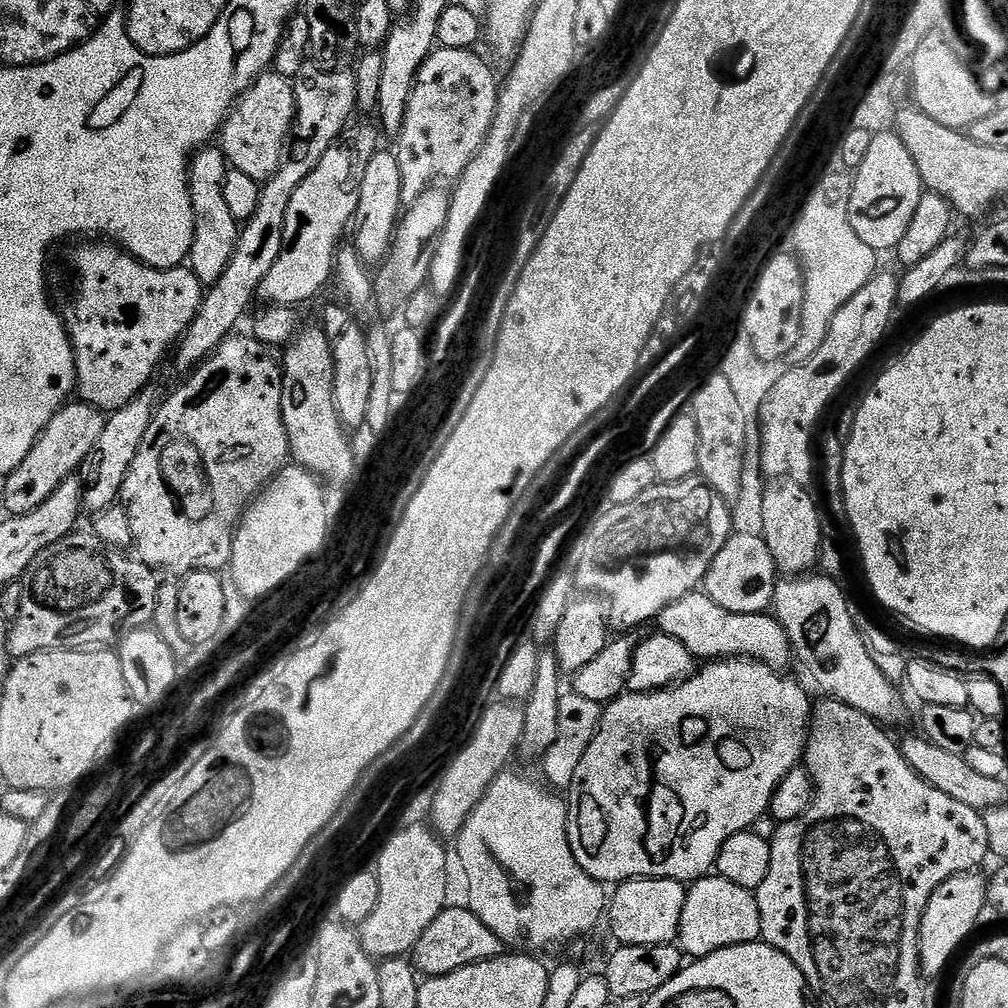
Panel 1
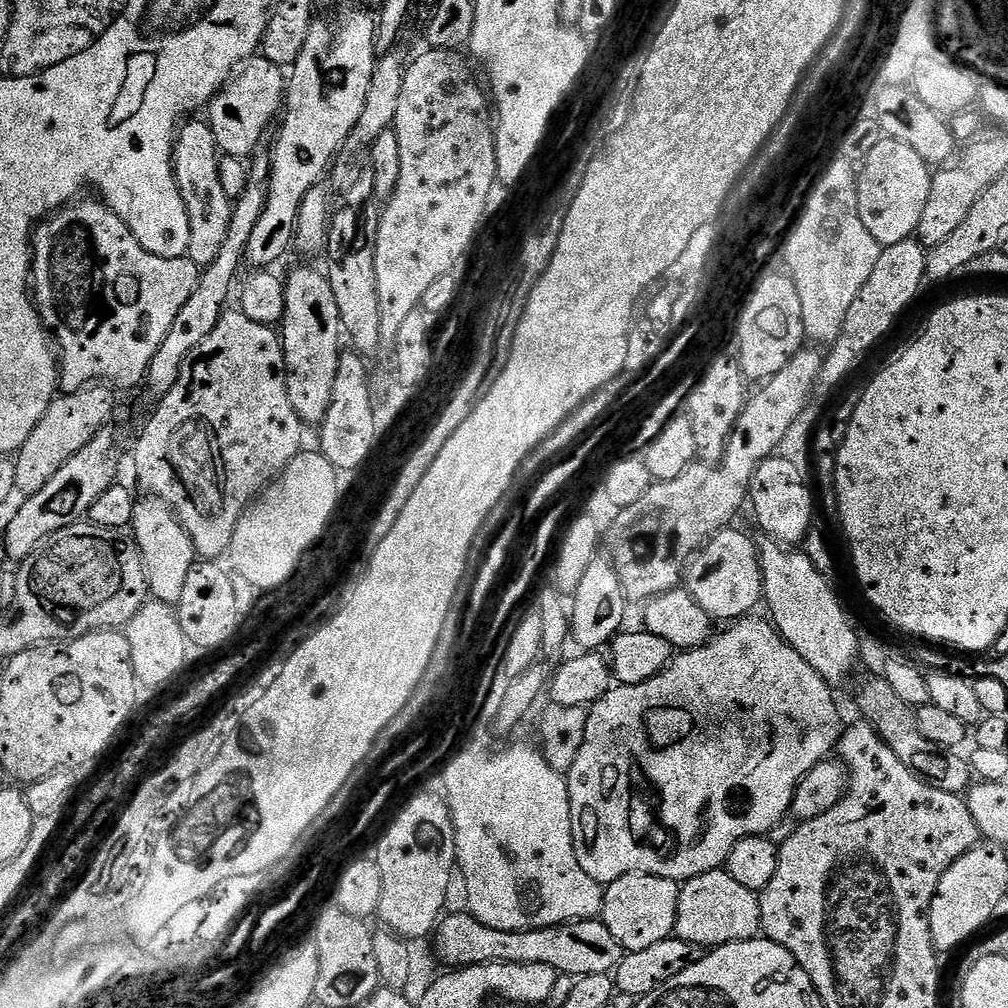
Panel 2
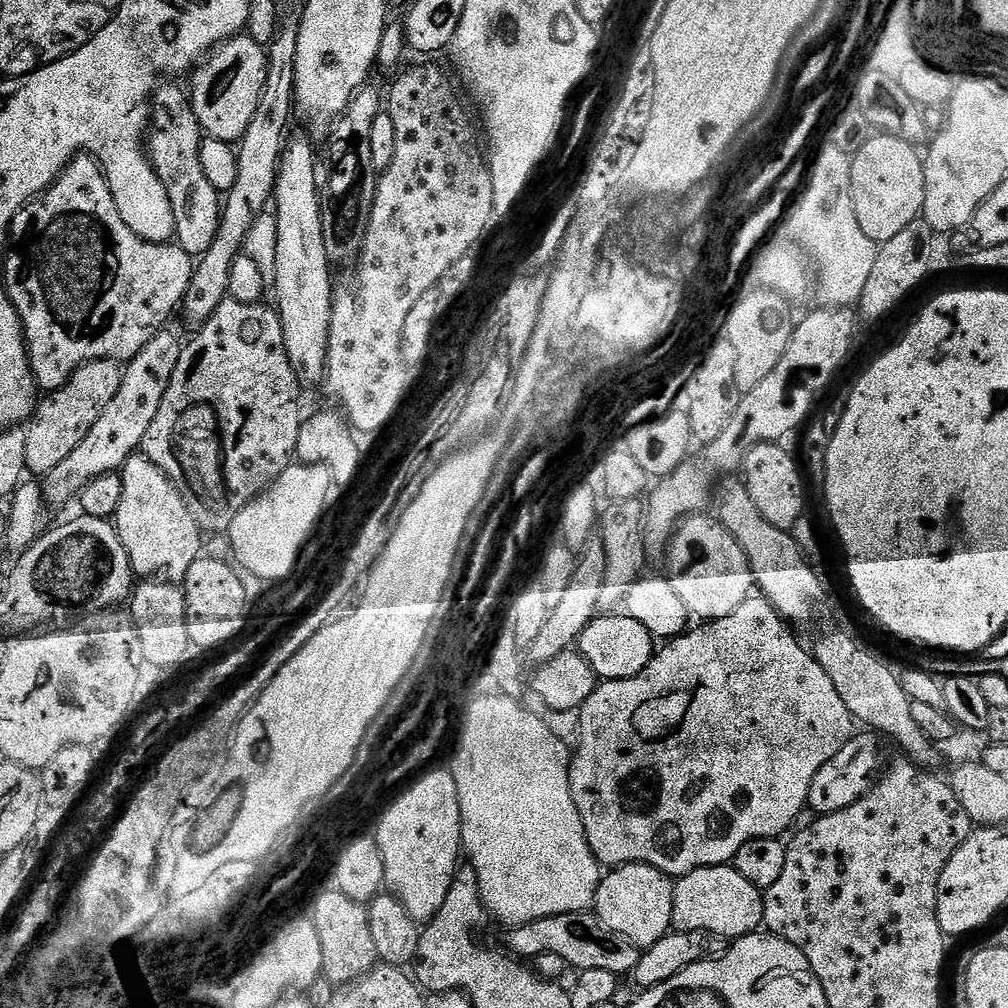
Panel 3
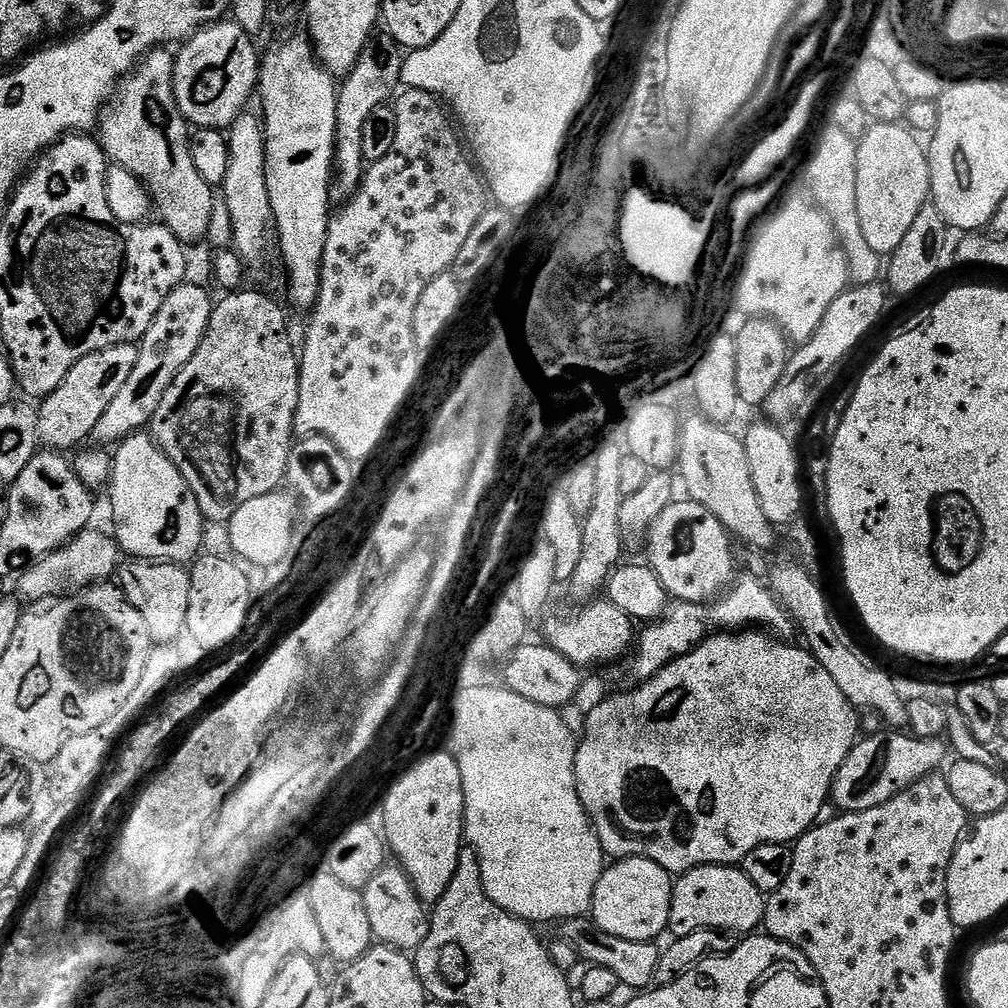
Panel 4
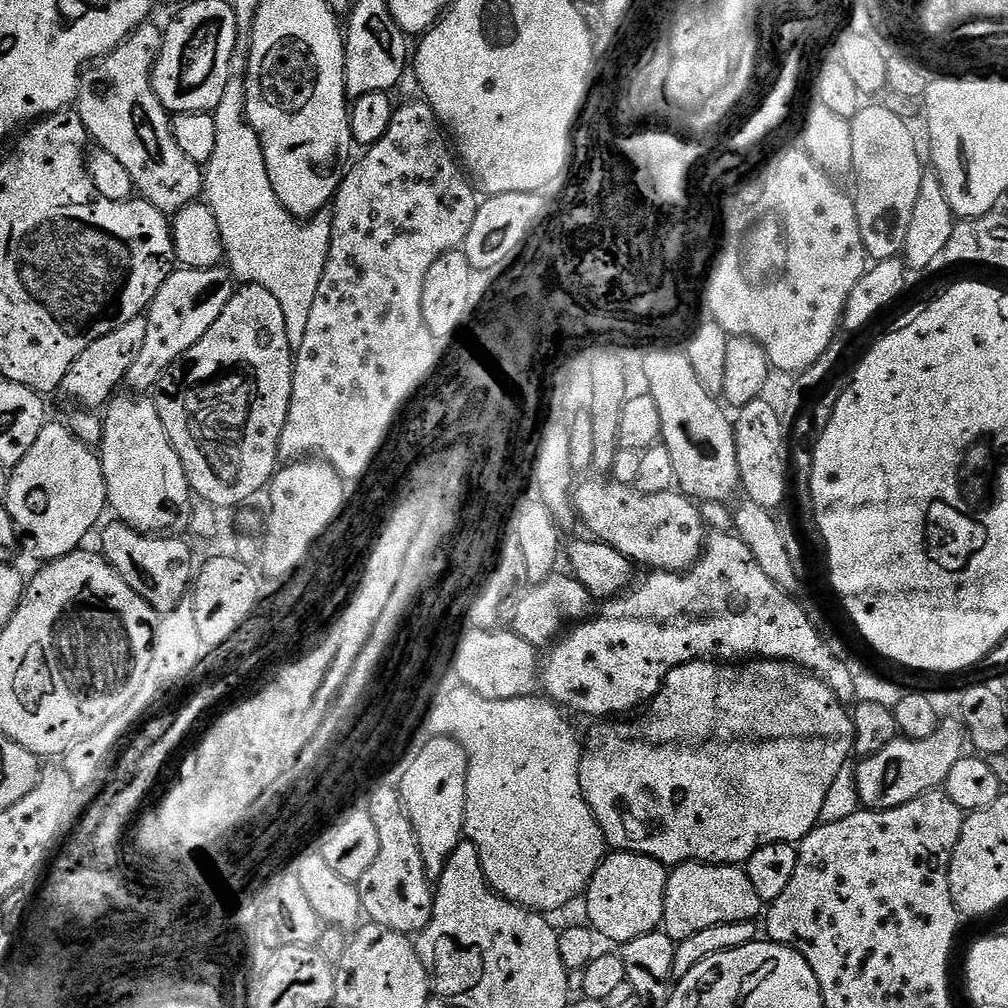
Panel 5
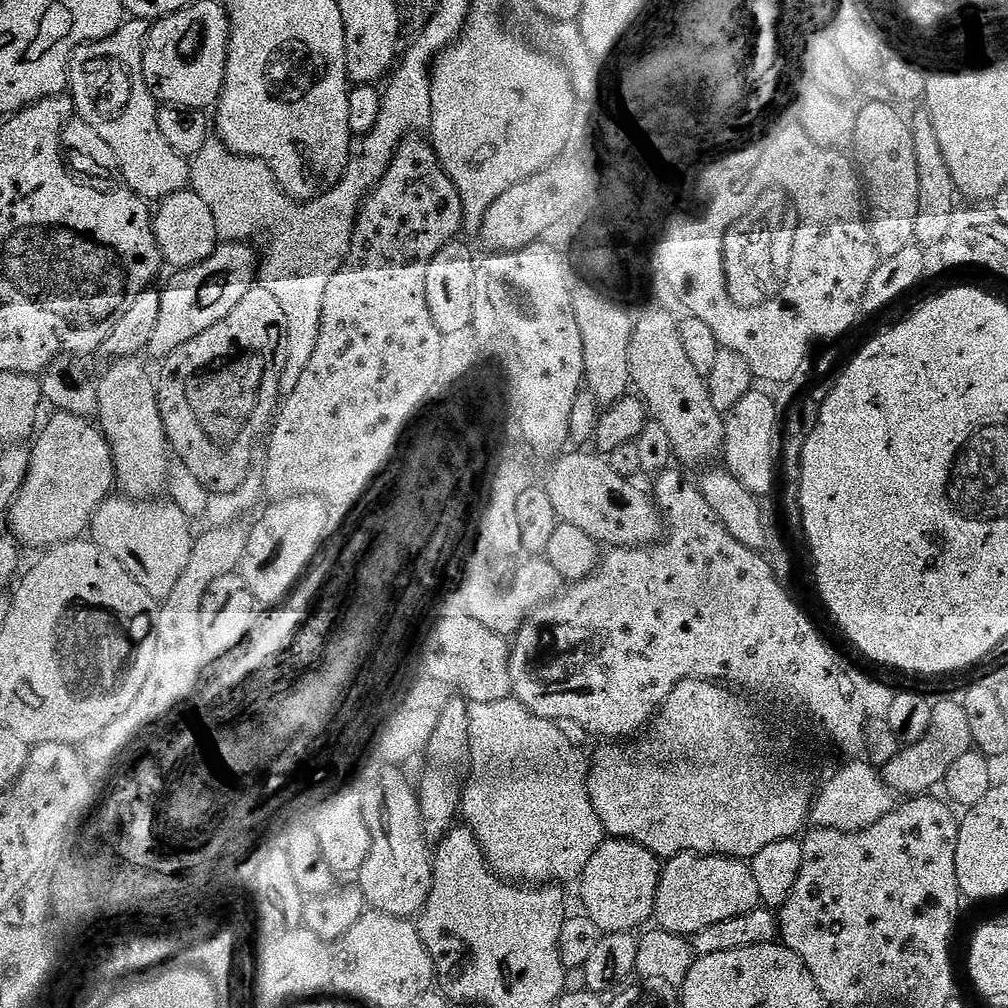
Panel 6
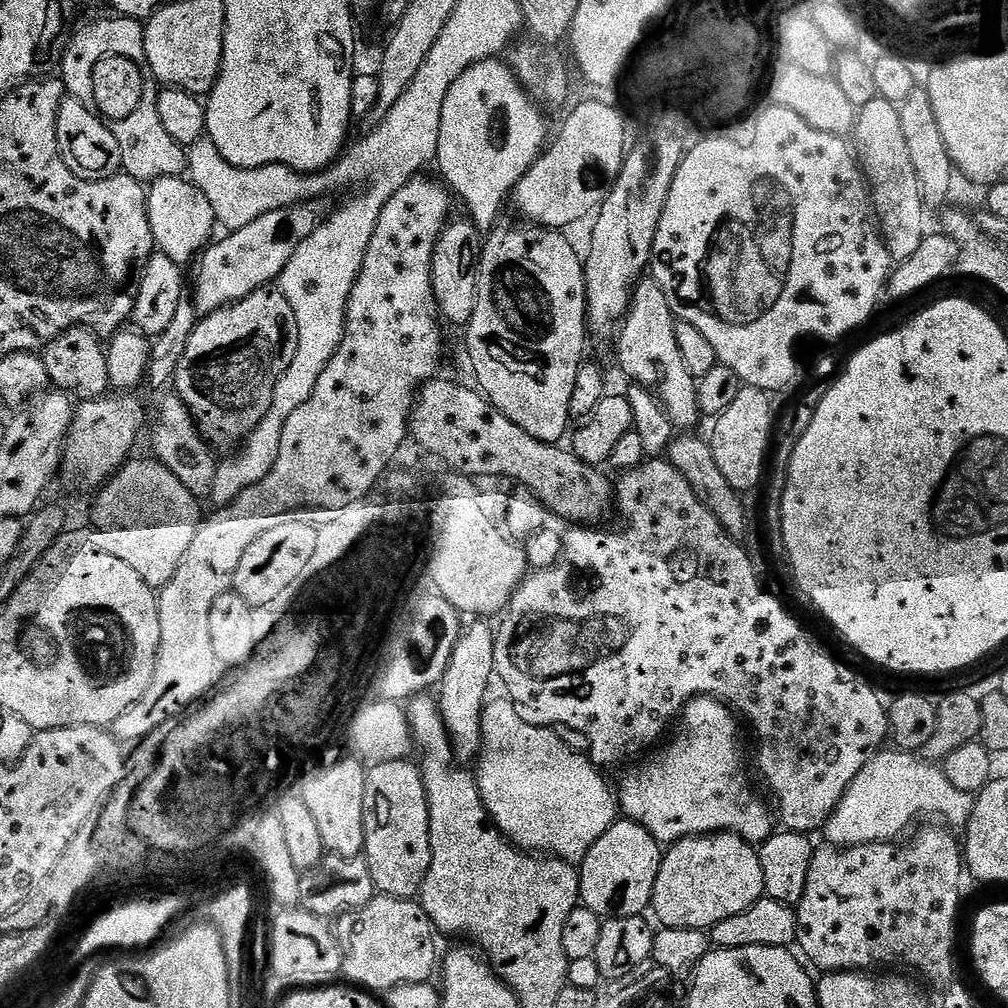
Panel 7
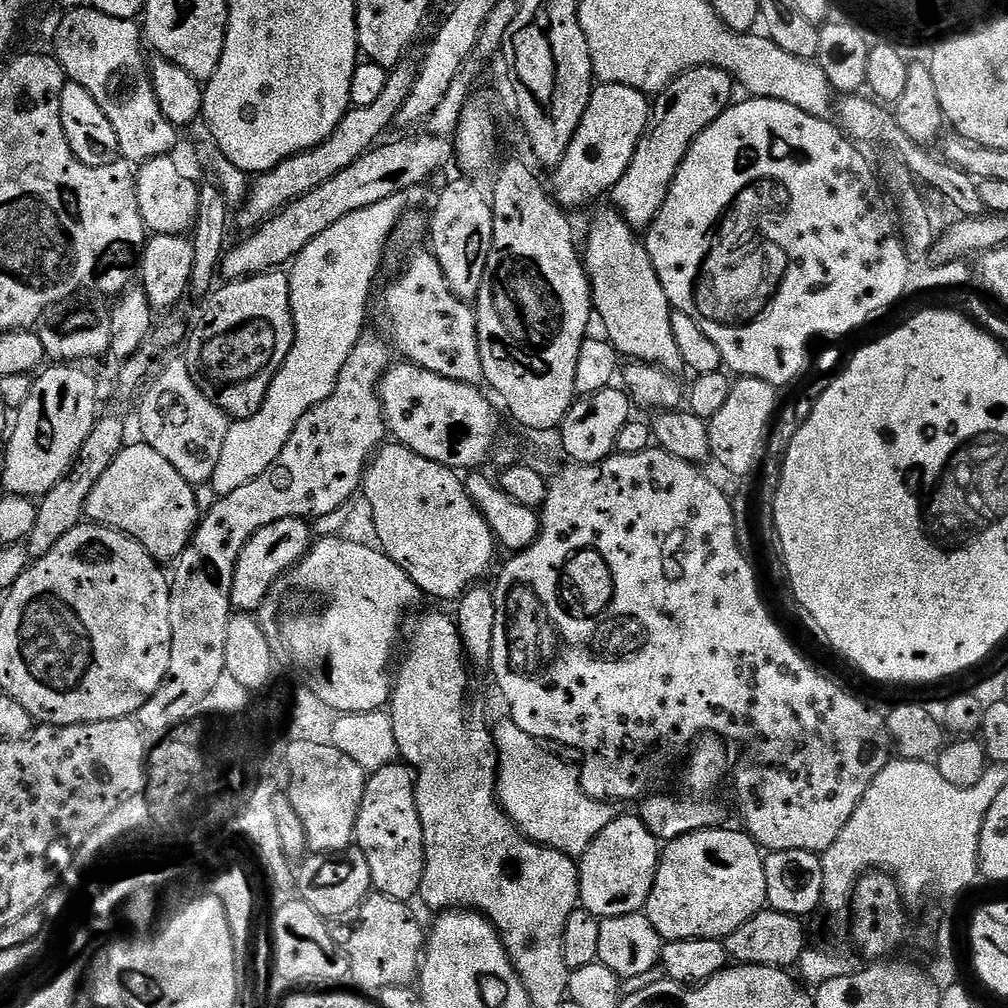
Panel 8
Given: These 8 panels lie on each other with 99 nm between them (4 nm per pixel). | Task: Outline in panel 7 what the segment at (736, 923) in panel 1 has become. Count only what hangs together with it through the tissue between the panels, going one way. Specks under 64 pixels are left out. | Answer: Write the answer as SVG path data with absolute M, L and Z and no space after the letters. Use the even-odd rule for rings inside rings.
M714 832L707 836L688 836L685 840L678 840L663 853L650 908L653 913L656 911L663 927L710 930L718 922L734 918L734 914L742 914L764 895L759 851L733 832Z

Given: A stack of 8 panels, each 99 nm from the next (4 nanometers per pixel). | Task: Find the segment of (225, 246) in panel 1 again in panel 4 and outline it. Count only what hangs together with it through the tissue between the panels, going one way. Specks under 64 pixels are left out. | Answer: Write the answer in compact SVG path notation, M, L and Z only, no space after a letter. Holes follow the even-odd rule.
M167 47L153 48L146 53L140 63L119 81L112 93L112 99L104 105L104 111L98 121L98 139L109 161L124 167L144 182L147 195L152 197L155 211L160 211L159 219L164 227L171 230L180 243L185 246L196 244L212 228L212 211L218 208L218 200L212 197L213 185L198 174L194 166L194 158L190 158L190 125L180 112L178 102L174 98L172 75L176 65L176 57Z

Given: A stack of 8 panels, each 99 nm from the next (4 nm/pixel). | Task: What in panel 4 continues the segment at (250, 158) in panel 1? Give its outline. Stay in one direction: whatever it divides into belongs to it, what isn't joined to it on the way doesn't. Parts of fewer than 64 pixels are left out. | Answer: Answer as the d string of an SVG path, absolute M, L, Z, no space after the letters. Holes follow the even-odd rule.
M224 18L214 24L205 24L196 29L187 40L179 45L180 52L175 53L176 65L172 75L174 98L178 102L181 114L189 125L196 128L231 129L232 123L249 107L248 99L253 99L260 83L261 53L256 53L256 40L242 26L231 19Z

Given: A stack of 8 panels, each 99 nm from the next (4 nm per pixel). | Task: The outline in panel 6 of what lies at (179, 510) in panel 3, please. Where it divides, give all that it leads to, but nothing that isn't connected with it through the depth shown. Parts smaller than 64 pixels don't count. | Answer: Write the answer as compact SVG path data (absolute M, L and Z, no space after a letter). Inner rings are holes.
M121 356L111 361L104 377L99 377L98 424L112 446L119 491L133 498L152 498L165 487L170 445L160 413L157 381L142 361L140 356Z

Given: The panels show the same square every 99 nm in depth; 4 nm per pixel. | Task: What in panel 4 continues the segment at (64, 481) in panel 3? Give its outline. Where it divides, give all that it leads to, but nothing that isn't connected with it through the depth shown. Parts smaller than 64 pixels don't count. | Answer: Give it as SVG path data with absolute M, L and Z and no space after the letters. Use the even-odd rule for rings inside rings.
M185 282L172 291L170 298L162 302L162 310L150 322L150 330L138 342L140 353L138 362L134 362L134 371L130 379L118 390L114 402L110 402L106 414L102 414L98 426L94 426L91 439L100 446L115 446L127 436L147 429L158 410L158 402L162 402L162 394L170 386L170 382L194 358L198 346L208 329L212 317L214 299L200 284Z

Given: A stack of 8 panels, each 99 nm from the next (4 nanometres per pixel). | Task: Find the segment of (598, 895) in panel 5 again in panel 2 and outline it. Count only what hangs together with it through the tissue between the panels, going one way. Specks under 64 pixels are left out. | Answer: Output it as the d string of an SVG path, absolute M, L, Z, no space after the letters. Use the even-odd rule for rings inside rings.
M641 872L626 874L604 888L602 919L625 953L646 950L675 933L680 889L677 881Z

